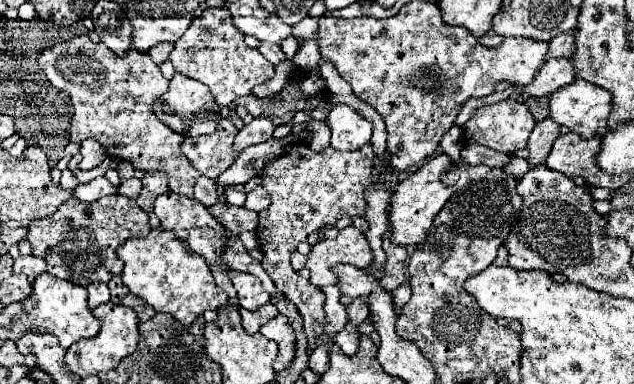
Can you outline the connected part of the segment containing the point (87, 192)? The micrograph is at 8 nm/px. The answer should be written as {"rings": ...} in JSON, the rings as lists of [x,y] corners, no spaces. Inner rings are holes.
{"rings":[[[102,176],[102,178],[90,180],[88,184],[80,184],[78,188],[74,188],[74,190],[72,190],[72,196],[80,198],[80,200],[92,202],[92,200],[102,198],[102,196],[108,196],[108,194],[112,194],[112,192],[116,192],[116,188]]]}

